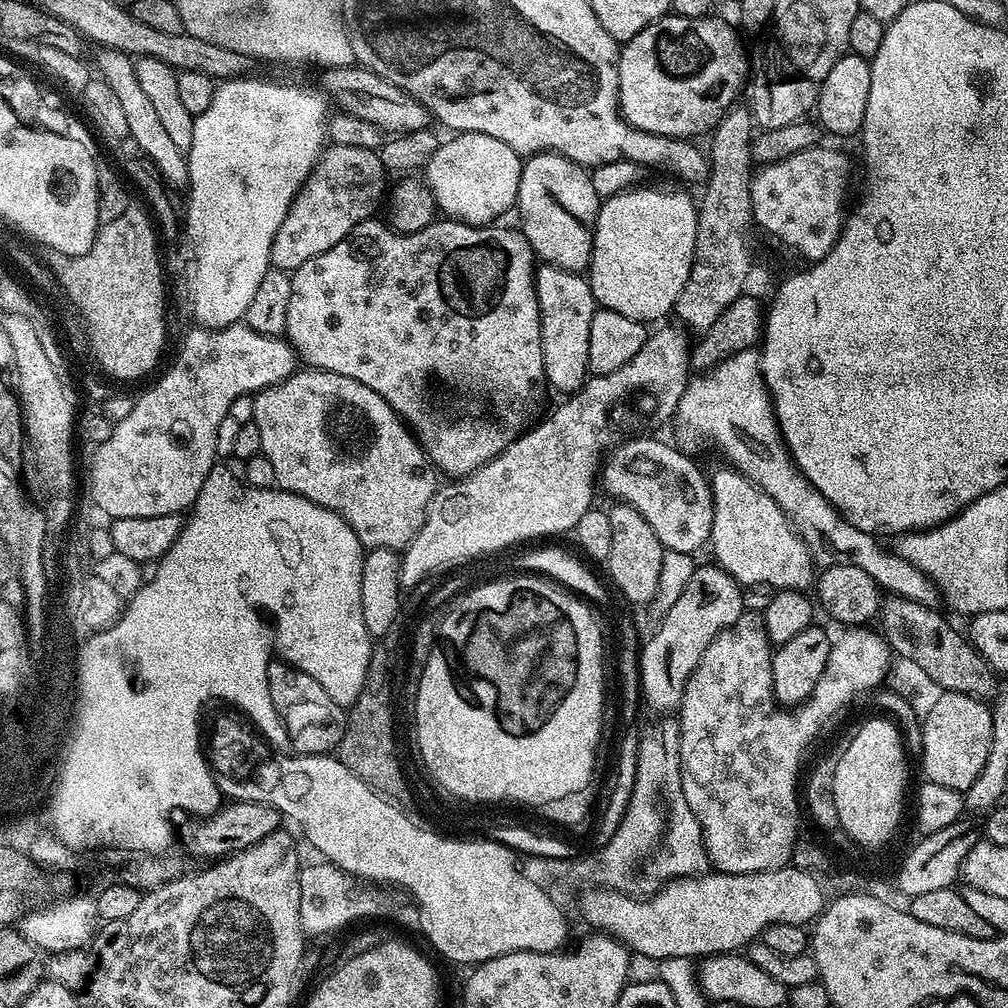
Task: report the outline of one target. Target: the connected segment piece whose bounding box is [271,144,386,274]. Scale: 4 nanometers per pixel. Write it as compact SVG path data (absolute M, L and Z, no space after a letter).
M341 144L325 147L312 172L300 187L300 193L294 198L286 218L282 218L282 226L278 226L278 234L274 234L271 267L280 268L291 274L298 266L302 266L302 262L310 262L310 258L338 246L338 242L342 242L342 238L346 238L346 234L350 234L354 226L358 226L364 220L373 219L377 215L376 207L379 204L381 207L386 196L384 176L386 177L386 169L384 163L380 161L379 151Z

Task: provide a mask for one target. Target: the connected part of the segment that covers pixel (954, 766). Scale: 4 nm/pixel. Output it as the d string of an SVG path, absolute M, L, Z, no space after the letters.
M961 692L939 693L940 697L932 704L928 713L923 713L922 723L922 754L919 763L924 764L924 772L931 783L938 786L950 786L954 790L967 793L972 787L974 778L982 774L982 766L986 766L986 754L990 754L990 742L992 741L992 710L985 701L975 700Z

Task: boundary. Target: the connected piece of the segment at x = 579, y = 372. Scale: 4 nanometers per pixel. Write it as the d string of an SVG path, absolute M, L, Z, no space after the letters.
M541 263L536 269L536 298L542 326L544 379L554 391L571 394L590 375L590 322L598 307L592 288L581 273Z

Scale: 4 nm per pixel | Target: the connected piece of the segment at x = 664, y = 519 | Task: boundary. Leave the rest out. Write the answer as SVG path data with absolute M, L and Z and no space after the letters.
M628 438L617 443L602 460L602 488L609 492L613 501L634 506L646 522L650 522L658 542L670 552L687 552L696 554L700 547L712 539L712 489L707 475L700 473L700 468L684 452L663 444L660 440L649 438Z

